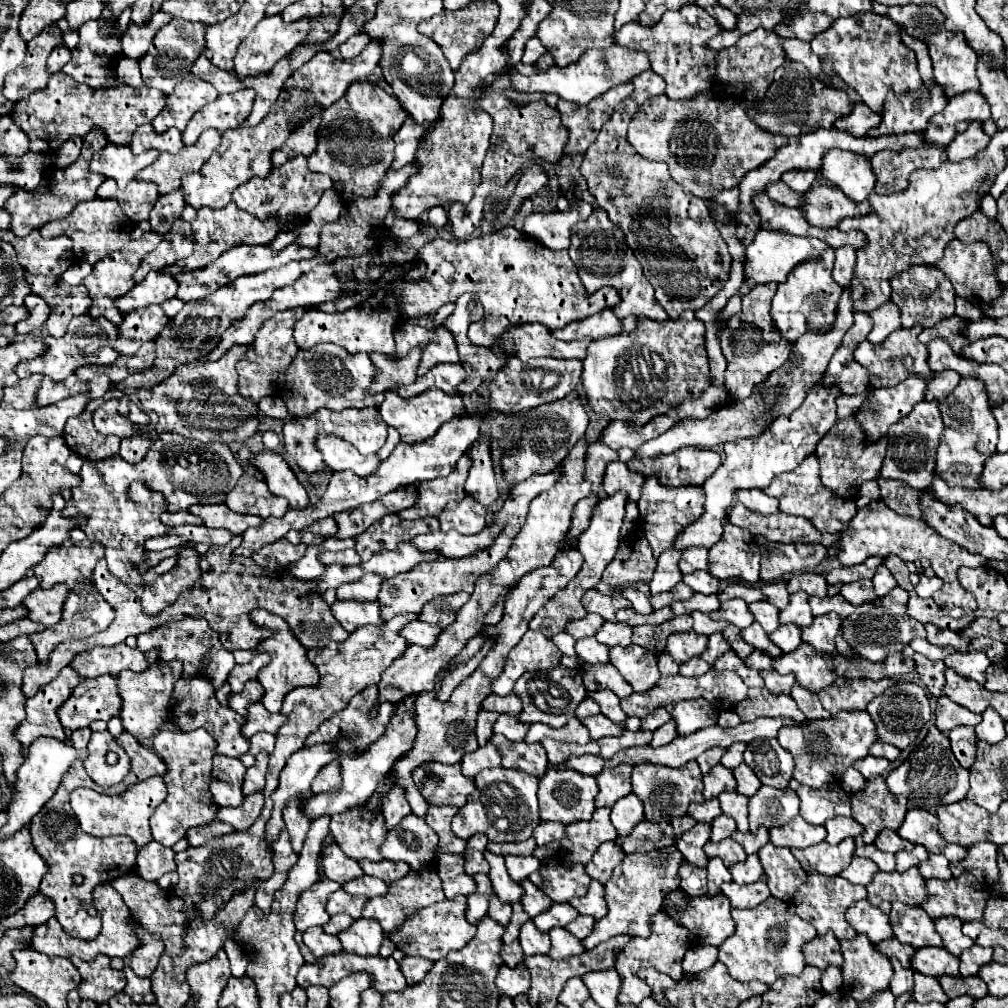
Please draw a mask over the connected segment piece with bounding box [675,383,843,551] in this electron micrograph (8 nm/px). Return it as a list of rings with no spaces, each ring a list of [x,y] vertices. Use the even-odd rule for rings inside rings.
[[[815,385],[803,405],[795,409],[789,417],[777,417],[759,437],[751,439],[739,439],[733,443],[725,443],[725,459],[723,465],[703,483],[707,501],[705,501],[705,513],[699,521],[689,525],[675,541],[675,549],[683,551],[685,547],[711,547],[715,541],[719,541],[723,533],[723,519],[727,517],[729,507],[733,505],[733,495],[737,489],[753,489],[753,487],[767,487],[773,477],[787,473],[795,469],[807,455],[815,453],[817,443],[823,439],[823,435],[837,423],[837,405],[835,399],[843,395],[835,385]]]

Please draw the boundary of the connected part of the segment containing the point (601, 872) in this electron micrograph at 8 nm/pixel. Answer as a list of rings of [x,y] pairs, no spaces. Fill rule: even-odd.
[[[607,841],[595,851],[593,859],[585,865],[585,871],[591,879],[597,879],[605,885],[609,881],[613,869],[623,861],[623,857],[625,857],[623,849],[615,841]]]

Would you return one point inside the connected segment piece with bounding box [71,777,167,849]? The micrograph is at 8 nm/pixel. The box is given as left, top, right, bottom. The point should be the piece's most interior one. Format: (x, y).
(128, 814)

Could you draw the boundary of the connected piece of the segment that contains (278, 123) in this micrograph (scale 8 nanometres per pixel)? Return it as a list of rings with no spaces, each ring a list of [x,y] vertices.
[[[285,109],[275,114],[269,113],[257,127],[239,127],[221,133],[221,143],[213,151],[211,159],[197,173],[185,175],[181,181],[183,199],[195,209],[211,207],[223,209],[231,201],[235,187],[247,183],[251,177],[267,177],[271,171],[271,154],[279,149],[290,136],[292,125],[289,123]]]

